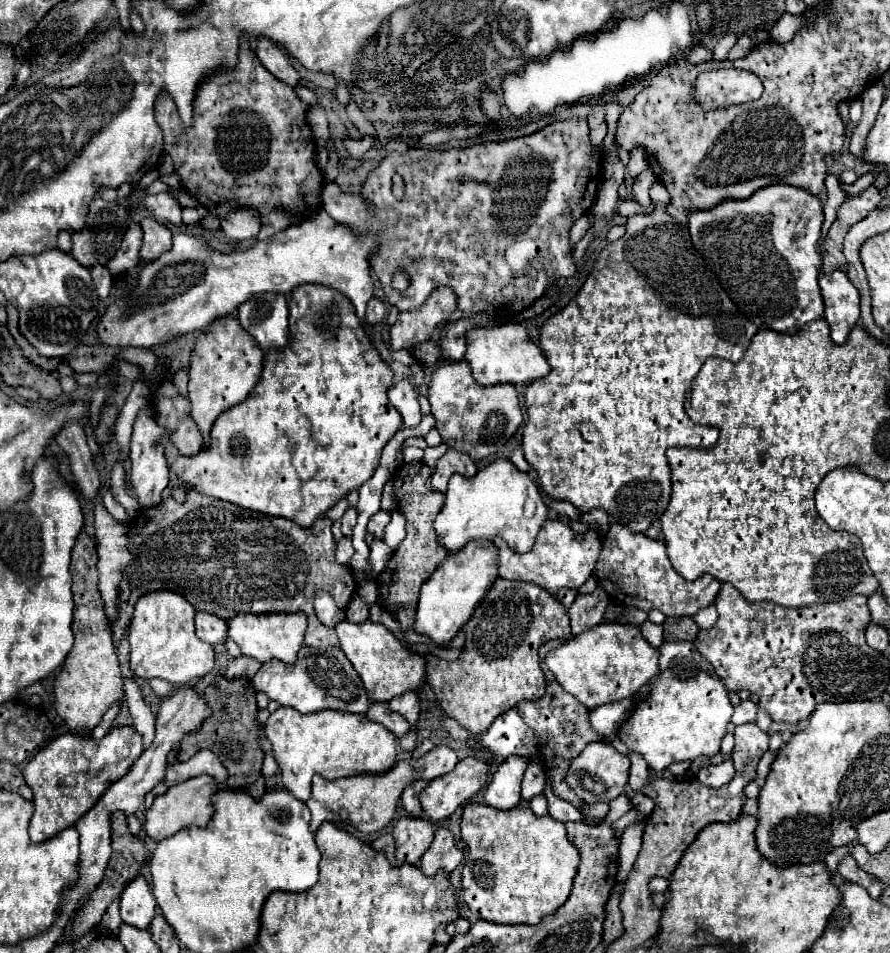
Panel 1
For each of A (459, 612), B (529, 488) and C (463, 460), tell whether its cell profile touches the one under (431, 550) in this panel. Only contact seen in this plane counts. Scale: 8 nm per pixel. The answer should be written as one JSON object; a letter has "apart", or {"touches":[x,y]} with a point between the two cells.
{"A":{"touches":[420,588]},"B":{"touches":[434,529]},"C":{"touches":[432,486]}}

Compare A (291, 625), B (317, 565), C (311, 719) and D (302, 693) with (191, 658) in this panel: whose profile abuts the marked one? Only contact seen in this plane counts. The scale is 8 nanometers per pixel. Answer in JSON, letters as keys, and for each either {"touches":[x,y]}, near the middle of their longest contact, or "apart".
{"A":"apart","B":{"touches":[168,591]},"C":"apart","D":"apart"}

